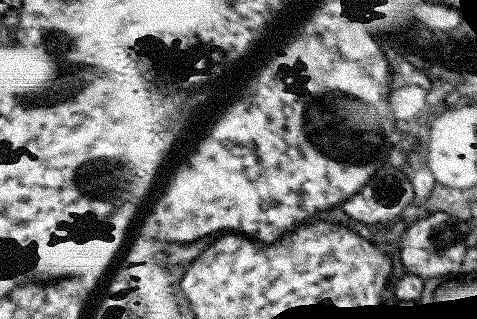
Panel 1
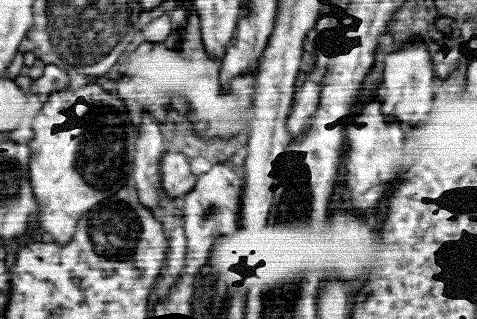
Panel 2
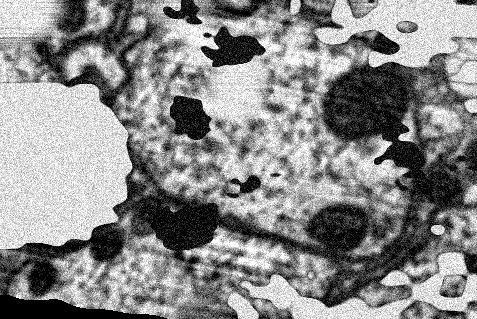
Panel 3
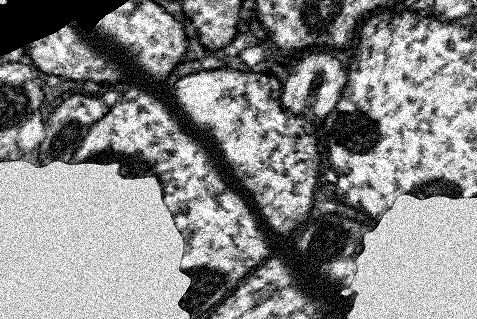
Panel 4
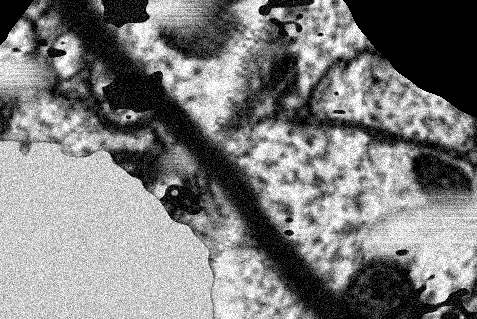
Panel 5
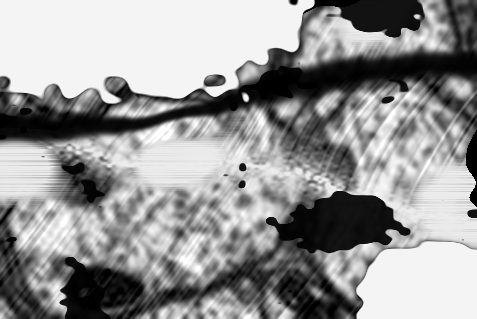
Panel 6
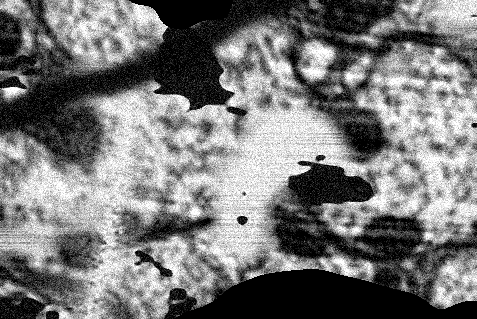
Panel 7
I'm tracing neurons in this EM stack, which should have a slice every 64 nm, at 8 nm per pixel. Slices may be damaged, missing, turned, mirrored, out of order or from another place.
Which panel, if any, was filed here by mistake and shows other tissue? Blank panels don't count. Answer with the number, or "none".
2

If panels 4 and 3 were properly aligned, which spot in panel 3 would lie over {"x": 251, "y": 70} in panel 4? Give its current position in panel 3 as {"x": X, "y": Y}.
{"x": 145, "y": 36}

